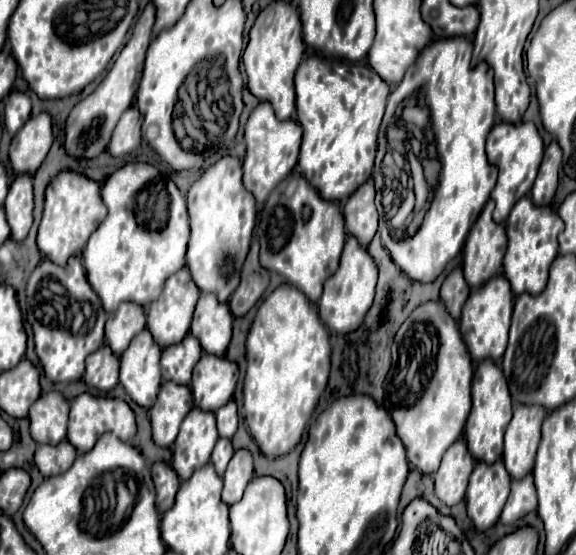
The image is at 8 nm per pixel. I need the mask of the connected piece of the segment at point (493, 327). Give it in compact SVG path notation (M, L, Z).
M499 274L495 276L495 280L487 280L483 288L471 288L471 294L461 314L461 336L475 362L485 360L485 358L499 360L503 356L505 346L507 346L511 310L513 310L513 292L505 276Z

